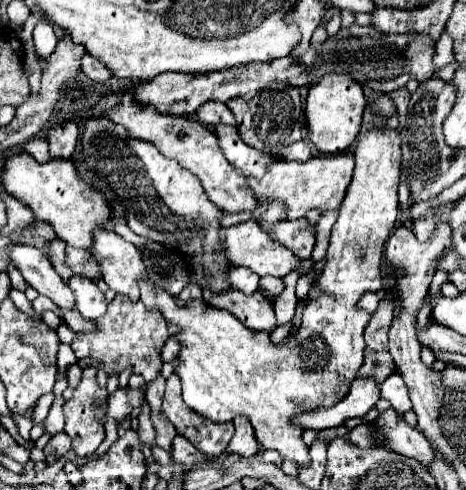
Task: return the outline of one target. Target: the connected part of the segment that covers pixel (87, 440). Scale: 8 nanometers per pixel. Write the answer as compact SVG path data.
M87 366L73 398L63 406L67 418L65 432L75 442L77 456L91 456L105 440L105 428L97 418L97 410L107 404L107 398L107 388L97 384L97 366Z

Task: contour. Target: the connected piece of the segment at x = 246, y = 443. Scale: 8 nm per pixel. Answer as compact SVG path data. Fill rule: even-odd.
M235 416L233 424L235 424L235 434L229 442L229 452L239 454L243 458L255 456L259 452L259 444L255 440L255 432L253 432L251 424L243 416Z

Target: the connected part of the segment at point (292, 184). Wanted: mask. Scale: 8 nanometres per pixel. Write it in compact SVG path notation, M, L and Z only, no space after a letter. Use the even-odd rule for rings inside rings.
M345 152L345 154L337 154L337 156L315 156L307 162L285 162L285 160L277 160L271 164L269 172L263 178L249 178L249 186L253 188L255 196L259 198L259 208L251 214L251 212L241 212L241 214L225 214L221 218L223 226L231 226L231 224L239 224L245 222L249 218L257 218L269 202L279 200L285 202L287 206L287 216L289 220L297 220L297 218L305 218L305 214L309 210L337 210L339 204L345 198L345 190L351 182L351 174L353 174L353 154Z

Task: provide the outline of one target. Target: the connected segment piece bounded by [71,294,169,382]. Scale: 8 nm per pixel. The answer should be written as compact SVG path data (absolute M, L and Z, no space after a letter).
M117 294L115 300L110 302L103 318L99 318L99 330L97 332L74 334L71 348L77 358L91 356L99 360L107 374L121 372L125 368L133 368L133 374L141 374L145 382L155 380L155 376L161 374L161 348L165 346L169 334L167 334L167 322L163 320L161 312L157 308L147 308L141 300L131 302L127 296Z

